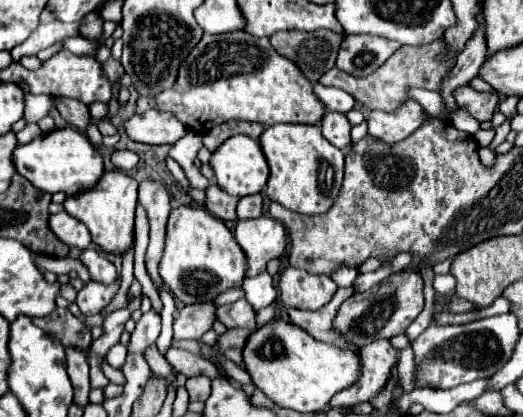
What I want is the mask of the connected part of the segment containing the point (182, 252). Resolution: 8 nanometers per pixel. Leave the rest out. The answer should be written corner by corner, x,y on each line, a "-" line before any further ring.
179,206
171,210
167,222
167,242
159,274
167,290
171,290
181,304
209,302
211,296
243,286
245,254
223,220
205,212
203,206

